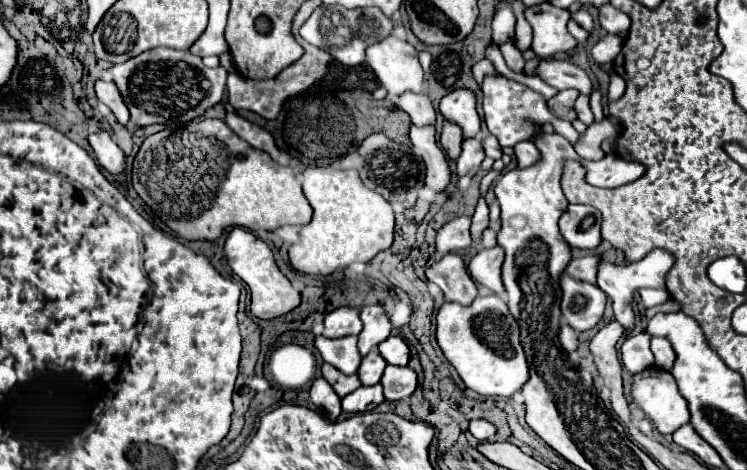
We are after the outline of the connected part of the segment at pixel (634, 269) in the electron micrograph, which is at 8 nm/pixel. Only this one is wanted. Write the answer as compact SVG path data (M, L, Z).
M654 249L648 257L644 257L638 263L630 263L630 265L614 265L614 263L606 263L604 259L600 261L600 269L598 269L598 285L604 289L604 293L608 297L612 297L612 305L614 305L614 317L618 323L624 325L624 329L632 329L634 325L634 313L632 313L632 299L634 299L634 289L638 287L652 287L654 283L664 283L664 275L668 273L668 269L674 265L674 259L670 253L662 251L662 249Z

